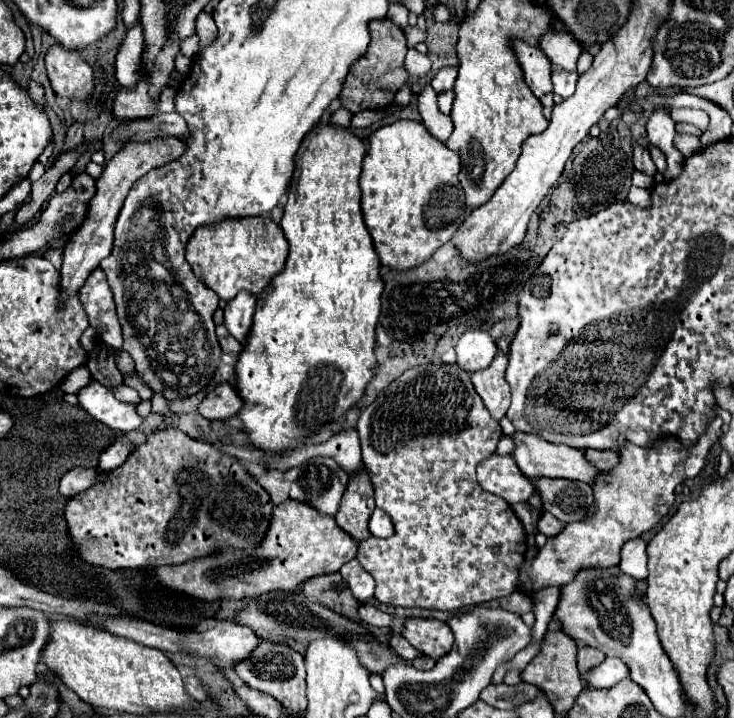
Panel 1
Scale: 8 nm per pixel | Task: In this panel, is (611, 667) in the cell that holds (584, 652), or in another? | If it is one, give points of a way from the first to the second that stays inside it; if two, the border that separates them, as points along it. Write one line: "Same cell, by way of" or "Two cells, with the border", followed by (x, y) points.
Two cells, with the border (583, 677), (586, 676), (586, 674), (590, 674), (590, 670), (593, 670), (595, 669), (595, 667), (598, 667), (606, 659), (606, 656)

